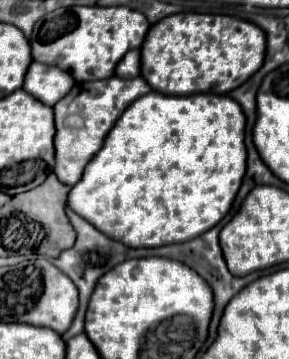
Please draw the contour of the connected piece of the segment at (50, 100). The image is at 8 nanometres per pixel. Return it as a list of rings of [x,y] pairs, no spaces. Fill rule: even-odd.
[[[32,62],[26,74],[24,90],[28,90],[40,102],[54,106],[58,100],[62,100],[72,90],[74,84],[76,84],[74,76],[60,70],[58,66]]]

